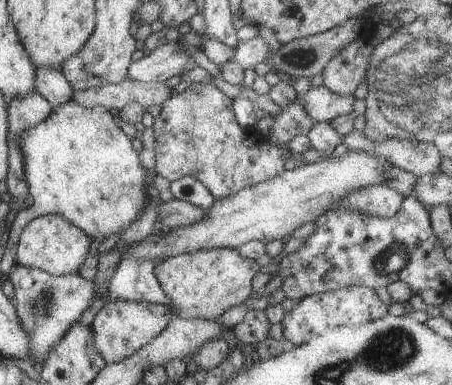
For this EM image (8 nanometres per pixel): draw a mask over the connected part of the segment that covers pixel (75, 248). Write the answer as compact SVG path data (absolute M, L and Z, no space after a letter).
M43 215L32 219L24 227L18 241L16 263L31 269L40 269L54 276L78 273L88 255L90 243L86 233L71 225L61 215Z

